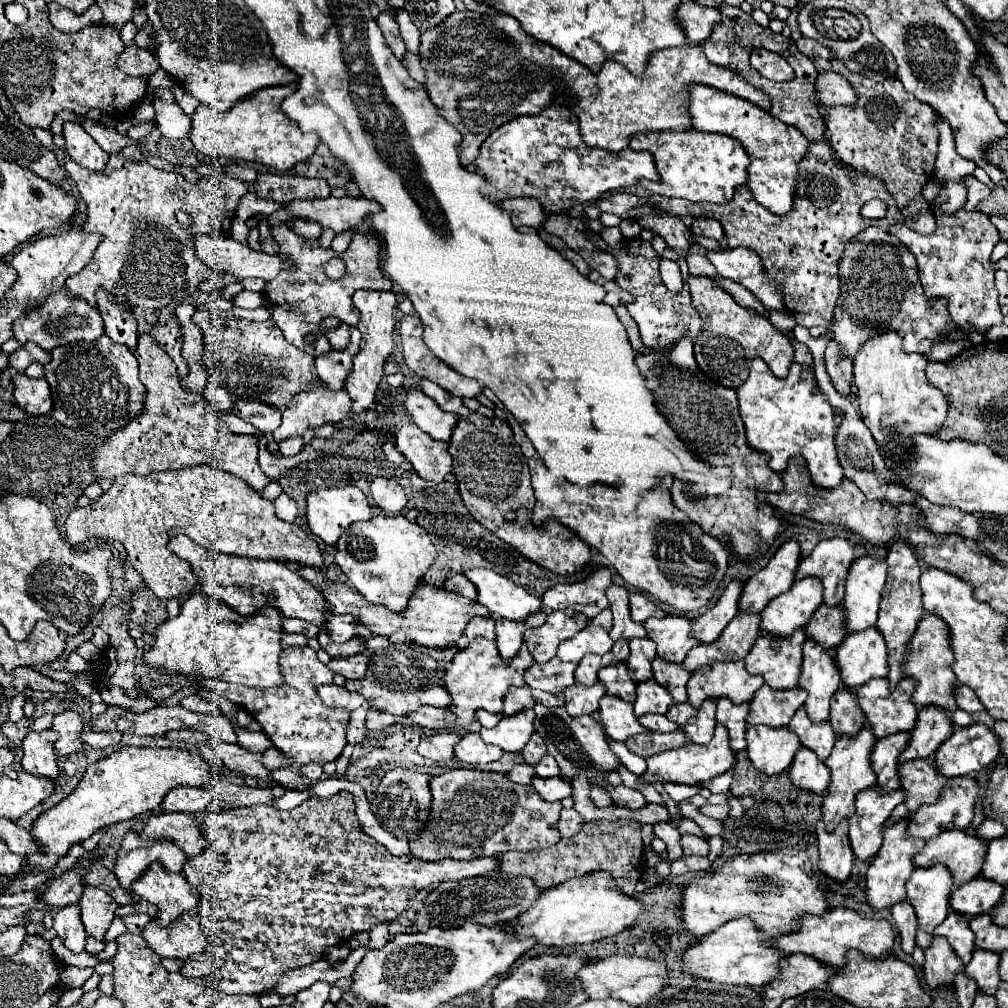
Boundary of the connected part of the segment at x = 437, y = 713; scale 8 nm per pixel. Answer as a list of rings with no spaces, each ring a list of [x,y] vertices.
[[[426,705],[411,713],[409,717],[419,726],[430,730],[457,729],[455,717],[449,709],[437,709]]]

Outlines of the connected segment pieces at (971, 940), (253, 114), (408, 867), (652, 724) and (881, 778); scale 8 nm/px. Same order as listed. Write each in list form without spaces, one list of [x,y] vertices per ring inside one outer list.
[[[949,911],[947,919],[933,931],[933,935],[947,937],[949,945],[955,949],[955,953],[961,957],[963,963],[967,963],[971,959],[973,949],[975,949],[975,937],[969,927],[969,917]]]
[[[297,83],[259,89],[251,97],[237,101],[237,105],[225,113],[199,105],[191,115],[189,139],[205,156],[253,161],[275,171],[291,171],[297,163],[307,161],[319,145],[319,137],[315,133],[301,133],[295,121],[281,111],[281,101],[295,89]]]
[[[339,791],[329,799],[307,799],[291,811],[253,805],[221,813],[205,813],[199,825],[207,845],[203,853],[185,863],[183,871],[187,881],[201,893],[197,911],[201,931],[209,943],[205,953],[221,957],[225,961],[223,973],[231,973],[231,981],[211,975],[207,985],[219,989],[219,985],[239,985],[239,981],[243,981],[243,993],[247,995],[259,995],[275,987],[287,971],[319,961],[325,947],[337,945],[359,931],[369,931],[375,923],[393,921],[407,909],[407,901],[417,889],[441,881],[487,875],[499,867],[497,857],[479,857],[471,861],[419,861],[415,857],[393,857],[361,829],[355,815],[355,799],[349,791]]]
[[[645,713],[639,718],[639,722],[651,731],[659,731],[659,733],[669,733],[669,731],[679,729],[679,725],[675,725],[675,721],[667,721],[667,717],[659,715],[659,713]]]
[[[909,731],[895,733],[895,735],[883,737],[875,743],[875,749],[871,755],[871,765],[873,765],[873,771],[877,773],[877,783],[885,793],[901,787],[899,757],[901,757],[903,749],[909,745],[909,737],[911,737]]]

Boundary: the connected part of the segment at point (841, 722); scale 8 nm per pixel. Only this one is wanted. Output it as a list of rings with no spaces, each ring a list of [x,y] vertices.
[[[841,687],[833,697],[831,697],[831,715],[829,721],[835,729],[837,735],[855,735],[859,729],[865,725],[863,711],[859,709],[855,689]]]

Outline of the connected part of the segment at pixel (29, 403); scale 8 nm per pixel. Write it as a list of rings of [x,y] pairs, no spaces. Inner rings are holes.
[[[19,375],[13,377],[13,399],[17,401],[17,405],[27,411],[29,415],[45,415],[51,413],[53,409],[53,401],[51,401],[51,391],[47,381],[41,379],[33,379],[27,375]]]

